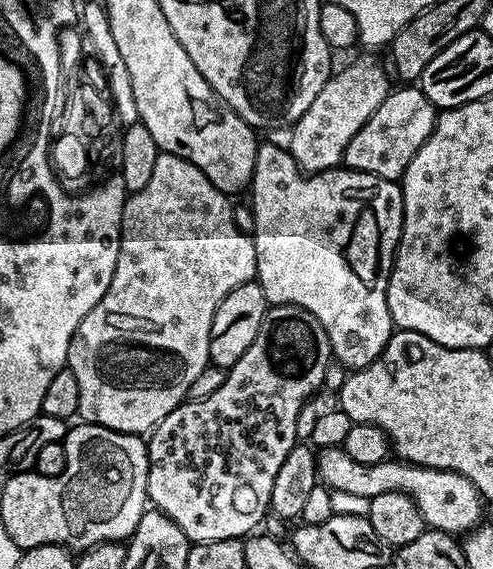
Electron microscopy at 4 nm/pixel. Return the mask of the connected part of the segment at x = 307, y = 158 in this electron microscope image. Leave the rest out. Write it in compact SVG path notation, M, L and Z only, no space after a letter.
M352 61L345 69L337 68L328 78L326 87L318 91L314 103L306 107L306 115L290 126L286 148L303 172L309 175L325 173L343 162L350 139L362 131L370 115L374 115L374 111L378 111L388 98L390 73L381 65L376 61Z

